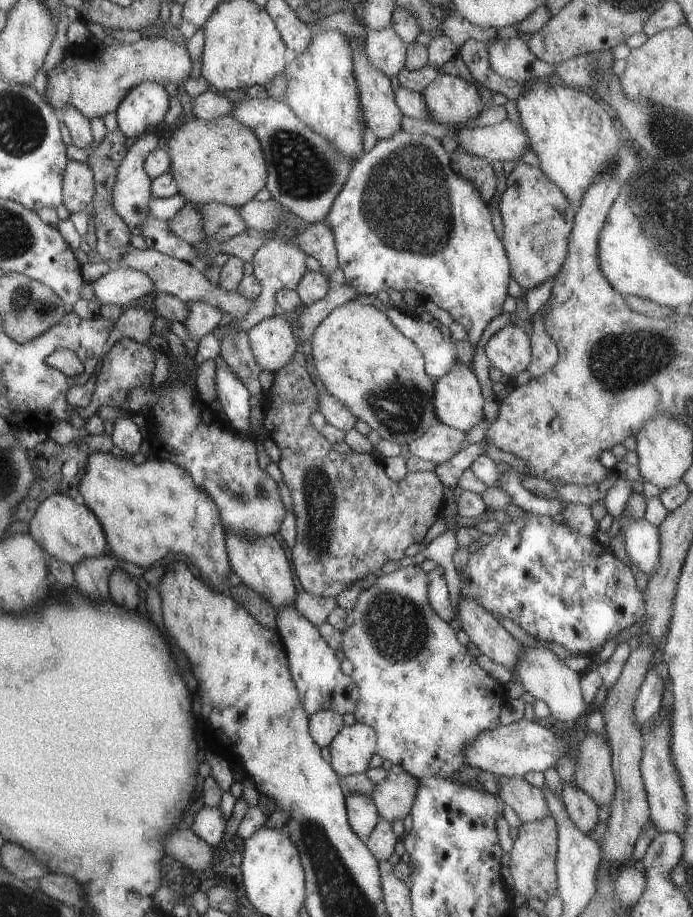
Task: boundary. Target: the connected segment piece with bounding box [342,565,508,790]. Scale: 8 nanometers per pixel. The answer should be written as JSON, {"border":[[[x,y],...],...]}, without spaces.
{"border":[[[420,565],[401,567],[381,574],[376,582],[360,592],[352,613],[355,622],[343,631],[342,649],[354,665],[351,678],[358,688],[358,702],[354,718],[370,726],[377,734],[377,753],[383,760],[399,764],[417,778],[438,776],[454,782],[464,782],[474,790],[484,790],[475,780],[464,780],[460,770],[466,765],[464,750],[474,738],[486,730],[500,726],[500,711],[508,699],[504,684],[492,678],[458,641],[450,623],[444,622],[428,600],[428,578]]]}

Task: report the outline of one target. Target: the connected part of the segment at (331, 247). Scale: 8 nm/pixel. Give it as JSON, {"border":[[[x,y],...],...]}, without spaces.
{"border":[[[326,222],[310,223],[301,232],[294,234],[290,240],[304,254],[313,256],[320,262],[322,274],[330,280],[330,274],[339,268],[337,260],[336,239],[332,228]]]}

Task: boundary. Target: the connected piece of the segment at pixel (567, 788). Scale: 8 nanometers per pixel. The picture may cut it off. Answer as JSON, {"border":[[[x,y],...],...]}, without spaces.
{"border":[[[576,780],[563,783],[561,796],[564,808],[566,808],[572,824],[584,835],[594,832],[594,828],[599,822],[599,807],[588,794],[584,794],[584,790],[578,788]]]}

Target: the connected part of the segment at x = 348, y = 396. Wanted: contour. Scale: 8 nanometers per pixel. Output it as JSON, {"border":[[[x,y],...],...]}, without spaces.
{"border":[[[358,299],[350,300],[334,308],[322,320],[311,343],[317,376],[329,394],[347,406],[357,420],[376,430],[384,440],[396,442],[405,449],[432,426],[432,420],[437,417],[433,405],[436,379],[425,370],[422,351],[394,326],[384,311],[374,305],[363,305]]]}

